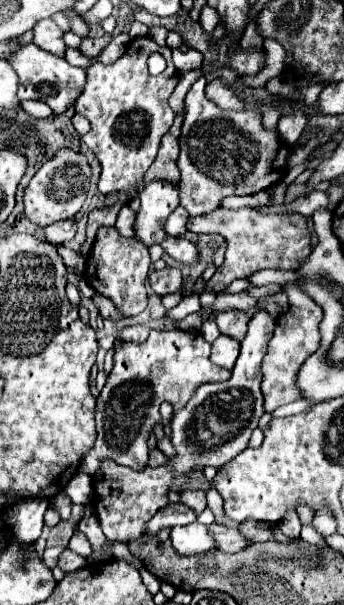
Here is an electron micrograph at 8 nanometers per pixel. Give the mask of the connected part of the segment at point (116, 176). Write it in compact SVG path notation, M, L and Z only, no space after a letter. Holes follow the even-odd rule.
M147 36L131 40L117 62L109 66L97 62L87 70L87 86L83 96L75 102L75 112L91 122L91 130L81 136L81 140L95 152L101 164L101 176L97 182L101 194L133 194L143 184L143 176L157 156L161 138L173 124L175 112L167 100L177 82L179 72L171 62L171 50ZM151 52L159 52L167 60L167 68L159 76L147 72L147 58Z

